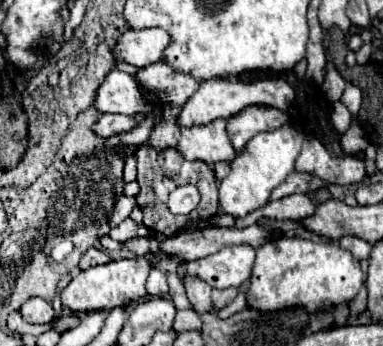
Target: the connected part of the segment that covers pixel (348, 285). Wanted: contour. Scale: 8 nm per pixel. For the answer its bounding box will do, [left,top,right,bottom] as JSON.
[246,237,364,313]

